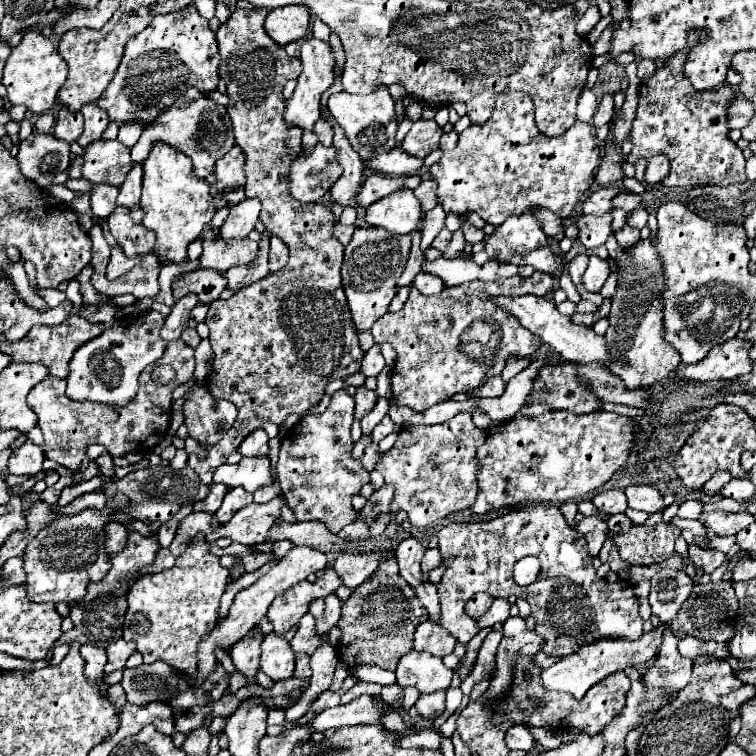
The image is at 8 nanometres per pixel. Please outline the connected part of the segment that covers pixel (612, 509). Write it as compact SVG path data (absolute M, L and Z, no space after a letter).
M611 489L611 491L603 491L591 497L591 503L603 511L603 513L623 513L627 509L627 499L625 493L621 489Z

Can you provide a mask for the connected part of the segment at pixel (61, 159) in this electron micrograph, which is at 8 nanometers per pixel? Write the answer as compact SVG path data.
M31 133L19 143L17 163L21 173L47 189L53 177L69 167L69 143L55 139L47 133Z

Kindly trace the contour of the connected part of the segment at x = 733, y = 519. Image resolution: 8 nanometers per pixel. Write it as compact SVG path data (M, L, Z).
M713 511L703 513L699 517L701 523L711 527L717 535L737 535L741 529L753 523L753 515L749 513L727 513L727 511Z

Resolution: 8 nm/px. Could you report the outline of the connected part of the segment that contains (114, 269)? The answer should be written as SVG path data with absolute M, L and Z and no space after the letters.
M119 245L113 247L113 249L111 249L111 261L109 261L109 265L107 265L107 277L109 277L109 279L117 279L117 277L125 275L137 261L139 261L139 257L129 259L129 257L121 251Z

